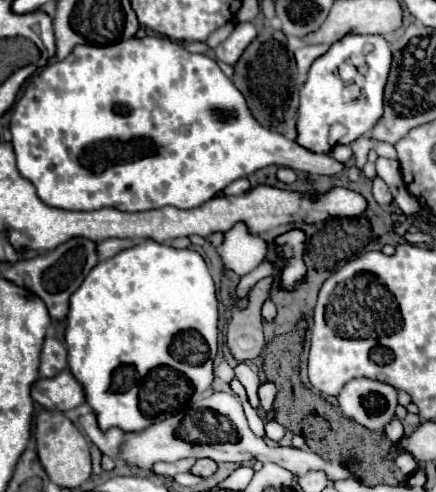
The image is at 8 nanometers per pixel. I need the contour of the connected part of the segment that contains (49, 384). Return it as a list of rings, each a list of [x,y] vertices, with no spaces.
[[[62,370],[54,378],[38,378],[30,388],[32,400],[48,410],[60,410],[68,412],[70,408],[76,408],[84,404],[84,392],[82,386],[76,382],[76,378]]]

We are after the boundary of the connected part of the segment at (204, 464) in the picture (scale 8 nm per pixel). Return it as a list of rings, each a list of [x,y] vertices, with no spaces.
[[[210,458],[196,460],[196,464],[192,466],[192,474],[198,474],[198,476],[212,476],[216,470],[218,470],[218,464]]]

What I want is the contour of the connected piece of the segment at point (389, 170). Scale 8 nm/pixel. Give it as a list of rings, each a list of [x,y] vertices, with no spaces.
[[[378,158],[376,160],[376,172],[378,176],[392,188],[398,188],[402,186],[402,170],[400,170],[400,164],[396,160],[390,160],[390,158]]]

